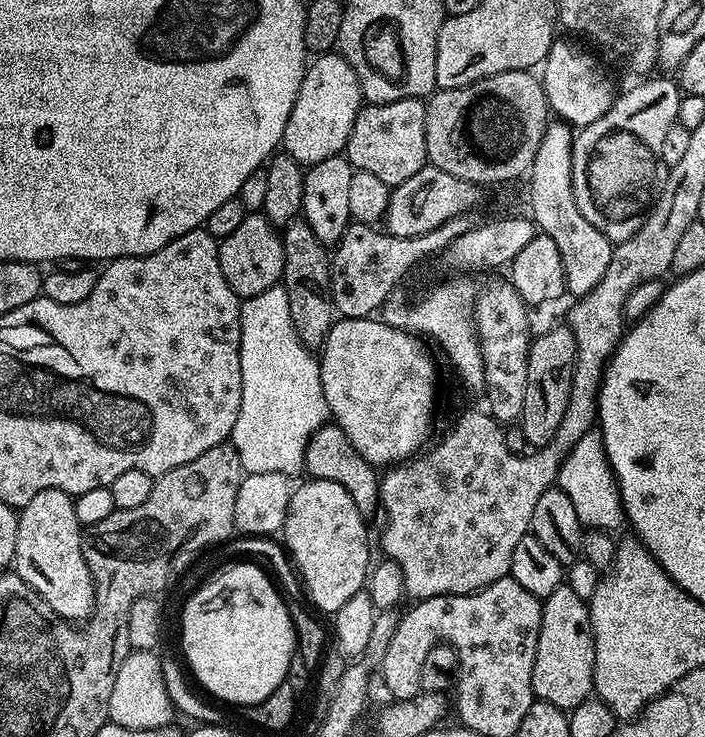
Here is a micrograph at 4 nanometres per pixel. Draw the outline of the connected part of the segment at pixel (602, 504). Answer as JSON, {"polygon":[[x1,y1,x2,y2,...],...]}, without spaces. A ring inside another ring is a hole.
{"polygon":[[599,431,588,432,572,449,560,466,558,486,570,498,574,505,574,514,578,514,585,529,613,530,625,519,624,508,620,503,620,488,616,485,616,475,608,465,604,453,604,443]]}

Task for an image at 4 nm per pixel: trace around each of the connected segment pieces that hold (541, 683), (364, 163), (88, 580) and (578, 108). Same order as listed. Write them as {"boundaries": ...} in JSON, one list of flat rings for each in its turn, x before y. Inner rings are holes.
{"boundaries":[[[568,583,559,584,549,596,543,597,542,626,538,630,538,650,534,654,532,671,532,694,542,702,550,702,565,710,577,708,583,700,593,695,594,689,594,634,588,613,588,601,578,597]],[[402,98,385,104,365,103,354,118,346,155,355,171,374,174,389,186,414,178,418,170,428,164,426,150,425,101,420,98]],[[42,490,38,494,34,494,34,498,30,498,30,502,26,502,24,508,18,512,18,542,16,543,16,558,14,561,14,571,17,576,22,578,22,582,26,582,32,589,40,595,50,606,50,610,54,610,62,619,69,622,84,622,96,610,96,591,94,590,94,582,90,570,86,566,86,558,84,557,84,538,82,535,82,526,78,522,78,514,74,514,74,499,66,495,62,490]],[[558,38,553,41,544,60,540,77,547,96,549,109,574,128,581,128,597,121,610,108,616,97,616,89,601,64,588,52,570,42]]]}

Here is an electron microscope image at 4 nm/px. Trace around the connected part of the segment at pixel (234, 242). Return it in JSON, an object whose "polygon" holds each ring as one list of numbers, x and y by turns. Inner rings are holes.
{"polygon":[[249,211,246,218,224,240,219,241,220,265,226,282,230,282,230,290,241,298,254,294,262,294,262,290,270,290,281,283,284,275,284,242,277,225,273,224,263,211]]}

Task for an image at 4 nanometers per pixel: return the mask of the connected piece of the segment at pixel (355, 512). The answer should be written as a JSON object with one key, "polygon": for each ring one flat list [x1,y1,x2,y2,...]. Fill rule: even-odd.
{"polygon":[[311,478,305,481,305,484,295,485,289,498,282,529,283,543,302,581,303,591,308,591,307,599,311,607,335,614,365,587,369,579,366,518,358,506,354,506,354,498,350,498,350,494,346,494,338,482]]}

